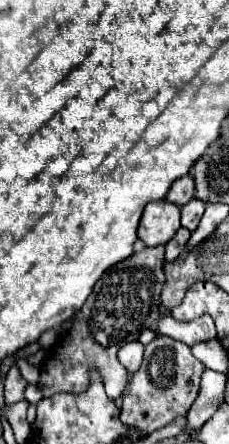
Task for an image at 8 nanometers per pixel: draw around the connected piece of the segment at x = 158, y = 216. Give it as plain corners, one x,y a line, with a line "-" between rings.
152,201
140,219
138,237
146,247
166,245
172,235
180,229
180,207
168,201

